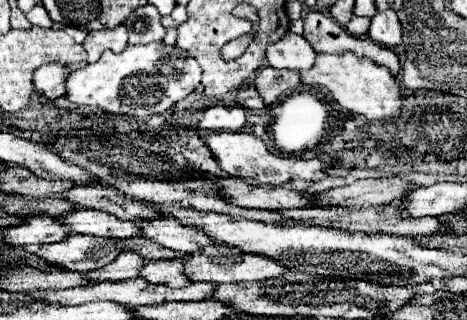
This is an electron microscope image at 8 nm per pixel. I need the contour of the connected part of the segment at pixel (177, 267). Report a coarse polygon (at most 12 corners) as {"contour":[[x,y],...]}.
{"contour":[[154,260],[142,266],[140,278],[150,284],[184,288],[182,260]]}

